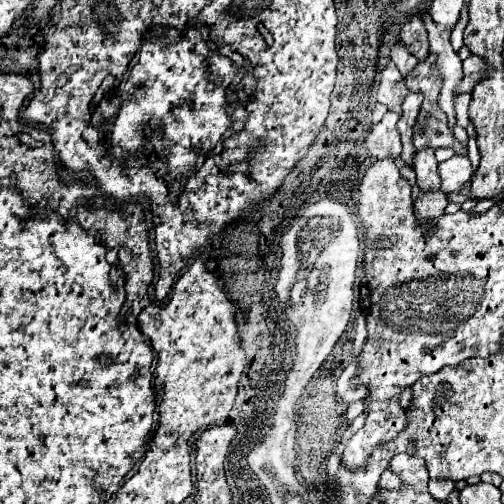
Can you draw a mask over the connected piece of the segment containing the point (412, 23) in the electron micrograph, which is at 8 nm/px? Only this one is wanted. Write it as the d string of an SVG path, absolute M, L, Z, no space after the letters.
M412 15L404 23L404 27L400 31L400 39L418 61L424 61L428 57L428 33L418 15Z

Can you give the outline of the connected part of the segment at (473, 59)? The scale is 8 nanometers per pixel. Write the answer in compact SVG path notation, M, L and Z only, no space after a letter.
M470 55L464 61L464 79L460 85L460 93L470 93L472 87L484 79L484 75L488 75L488 63L484 63L484 59L478 59L478 55Z

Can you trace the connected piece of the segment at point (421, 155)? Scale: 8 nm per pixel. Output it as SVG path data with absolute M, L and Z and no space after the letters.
M426 147L424 151L416 151L414 155L414 171L418 179L418 187L424 193L440 191L440 175L438 175L438 161L434 157L432 147Z

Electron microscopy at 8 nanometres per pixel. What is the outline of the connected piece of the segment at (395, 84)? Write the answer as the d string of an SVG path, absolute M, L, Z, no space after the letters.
M388 63L388 67L382 71L380 87L378 87L378 101L384 103L390 111L402 115L402 101L408 93L408 87L404 83L404 77L400 71L396 71L394 63Z

